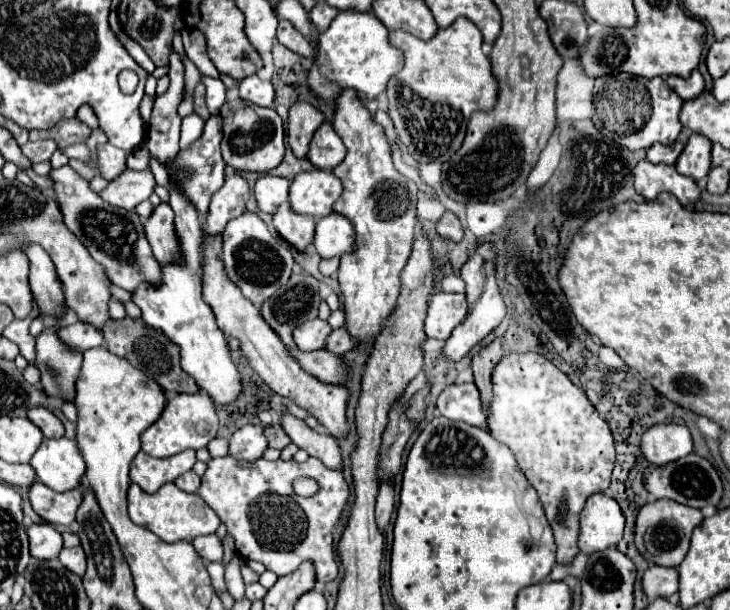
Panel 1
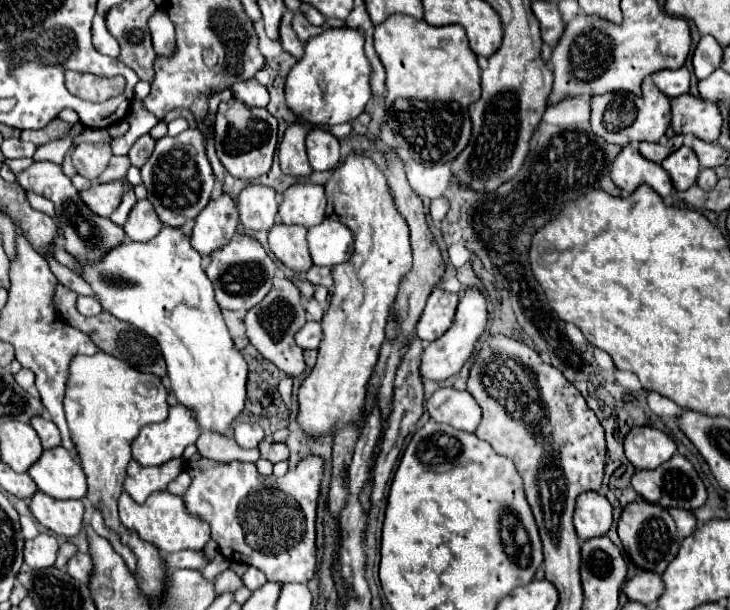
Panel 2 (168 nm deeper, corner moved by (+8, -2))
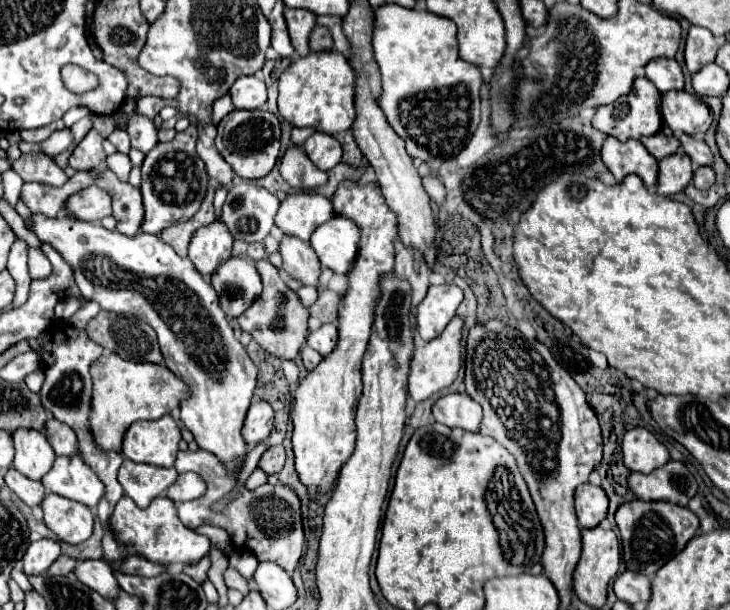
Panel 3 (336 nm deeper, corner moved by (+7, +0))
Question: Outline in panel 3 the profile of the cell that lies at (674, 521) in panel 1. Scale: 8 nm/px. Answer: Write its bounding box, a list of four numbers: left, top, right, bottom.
[615,500,699,578]

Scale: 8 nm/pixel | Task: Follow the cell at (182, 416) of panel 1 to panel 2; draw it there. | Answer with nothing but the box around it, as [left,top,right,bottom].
[132,404,200,466]

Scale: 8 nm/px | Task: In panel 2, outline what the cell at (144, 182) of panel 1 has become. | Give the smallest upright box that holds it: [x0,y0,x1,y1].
[80,180,130,216]

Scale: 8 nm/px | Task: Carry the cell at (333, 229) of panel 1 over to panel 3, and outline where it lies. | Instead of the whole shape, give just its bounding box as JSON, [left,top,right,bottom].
[311,216,359,274]

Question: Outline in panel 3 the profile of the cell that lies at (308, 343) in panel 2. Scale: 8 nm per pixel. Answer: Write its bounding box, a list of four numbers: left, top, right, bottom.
[307,324,339,356]

